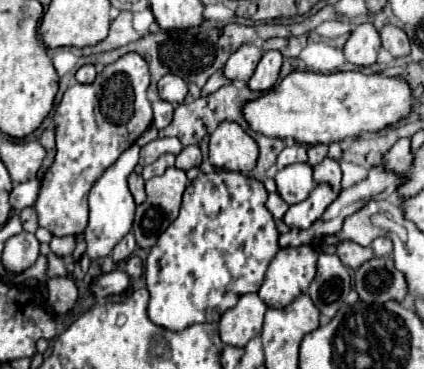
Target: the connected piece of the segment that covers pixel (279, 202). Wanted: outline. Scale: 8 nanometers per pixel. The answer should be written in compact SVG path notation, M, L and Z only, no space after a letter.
M271 193L271 195L269 195L269 199L267 199L267 209L273 213L273 217L275 217L277 221L281 221L281 219L285 217L285 213L287 213L289 205L281 199L281 195L279 195L279 193Z

